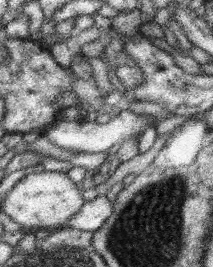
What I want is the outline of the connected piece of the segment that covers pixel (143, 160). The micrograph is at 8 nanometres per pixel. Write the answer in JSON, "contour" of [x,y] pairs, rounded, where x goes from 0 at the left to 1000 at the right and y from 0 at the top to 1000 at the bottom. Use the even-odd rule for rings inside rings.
{"contour":[[[770,502],[761,509],[737,509],[732,528],[723,528],[718,547],[671,577],[643,577],[615,599],[592,599],[573,607],[540,633],[540,644],[526,655],[498,663],[488,678],[451,678],[441,708],[455,719],[455,730],[493,730],[507,704],[526,700],[535,685],[554,678],[577,678],[592,655],[629,659],[653,652],[714,599],[746,581],[751,562],[770,551],[770,536],[793,517],[793,502]]]}

